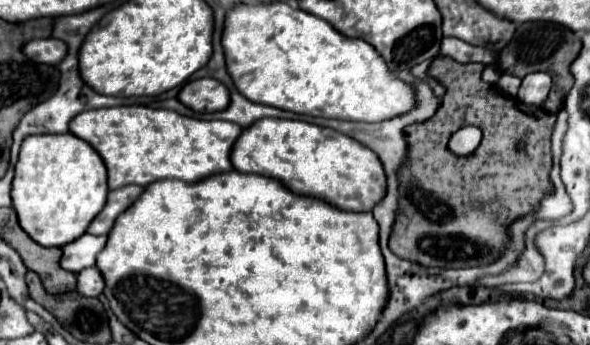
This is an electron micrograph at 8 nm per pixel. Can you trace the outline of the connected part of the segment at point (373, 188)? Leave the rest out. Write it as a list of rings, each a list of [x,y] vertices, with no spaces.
[[[263,118],[245,128],[231,150],[233,168],[279,180],[287,190],[319,198],[345,212],[371,212],[387,194],[383,162],[361,142],[301,120]]]

